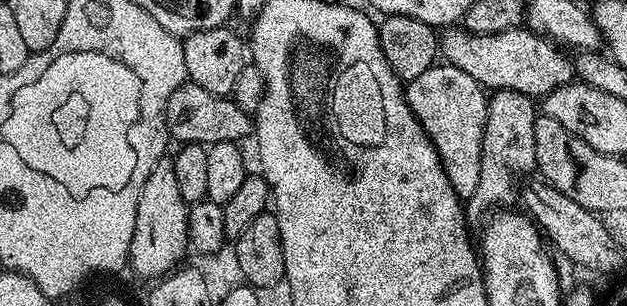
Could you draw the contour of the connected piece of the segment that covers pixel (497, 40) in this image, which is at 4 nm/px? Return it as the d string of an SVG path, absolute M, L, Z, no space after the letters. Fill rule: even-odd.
M454 26L444 29L439 39L442 59L468 73L487 90L513 90L542 98L575 78L572 59L543 35L525 26L485 34L469 33L461 26Z

